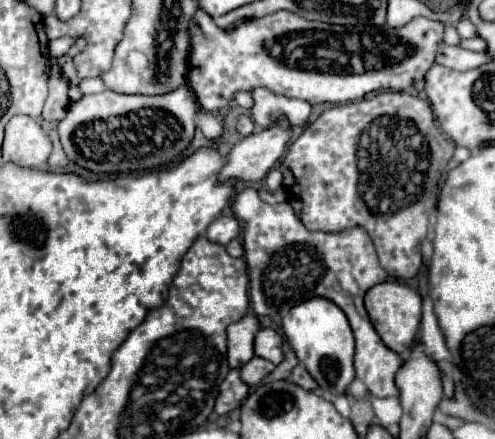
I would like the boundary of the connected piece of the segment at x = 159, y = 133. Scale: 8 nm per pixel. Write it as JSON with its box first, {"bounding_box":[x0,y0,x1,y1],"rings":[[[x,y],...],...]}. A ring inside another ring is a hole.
{"bounding_box":[58,85,196,173],"rings":[[[182,85],[164,95],[124,95],[110,89],[84,95],[58,123],[70,161],[96,173],[142,173],[168,165],[194,137],[196,97]]]}

